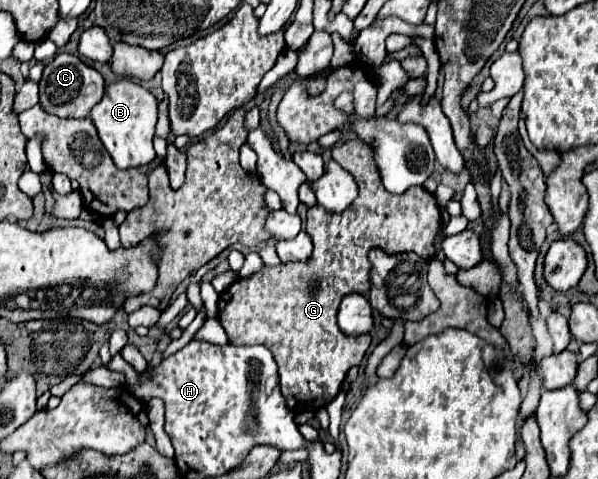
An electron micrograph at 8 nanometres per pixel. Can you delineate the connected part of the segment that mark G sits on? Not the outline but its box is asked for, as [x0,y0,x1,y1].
[219,139,441,413]

